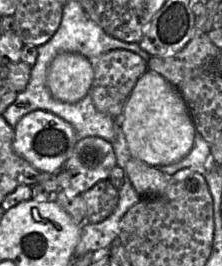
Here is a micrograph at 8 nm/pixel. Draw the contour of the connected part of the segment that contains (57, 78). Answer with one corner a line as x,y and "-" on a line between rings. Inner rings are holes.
64,52
51,62
47,72
47,86
51,95
65,103
76,103
91,89
93,64
79,53

